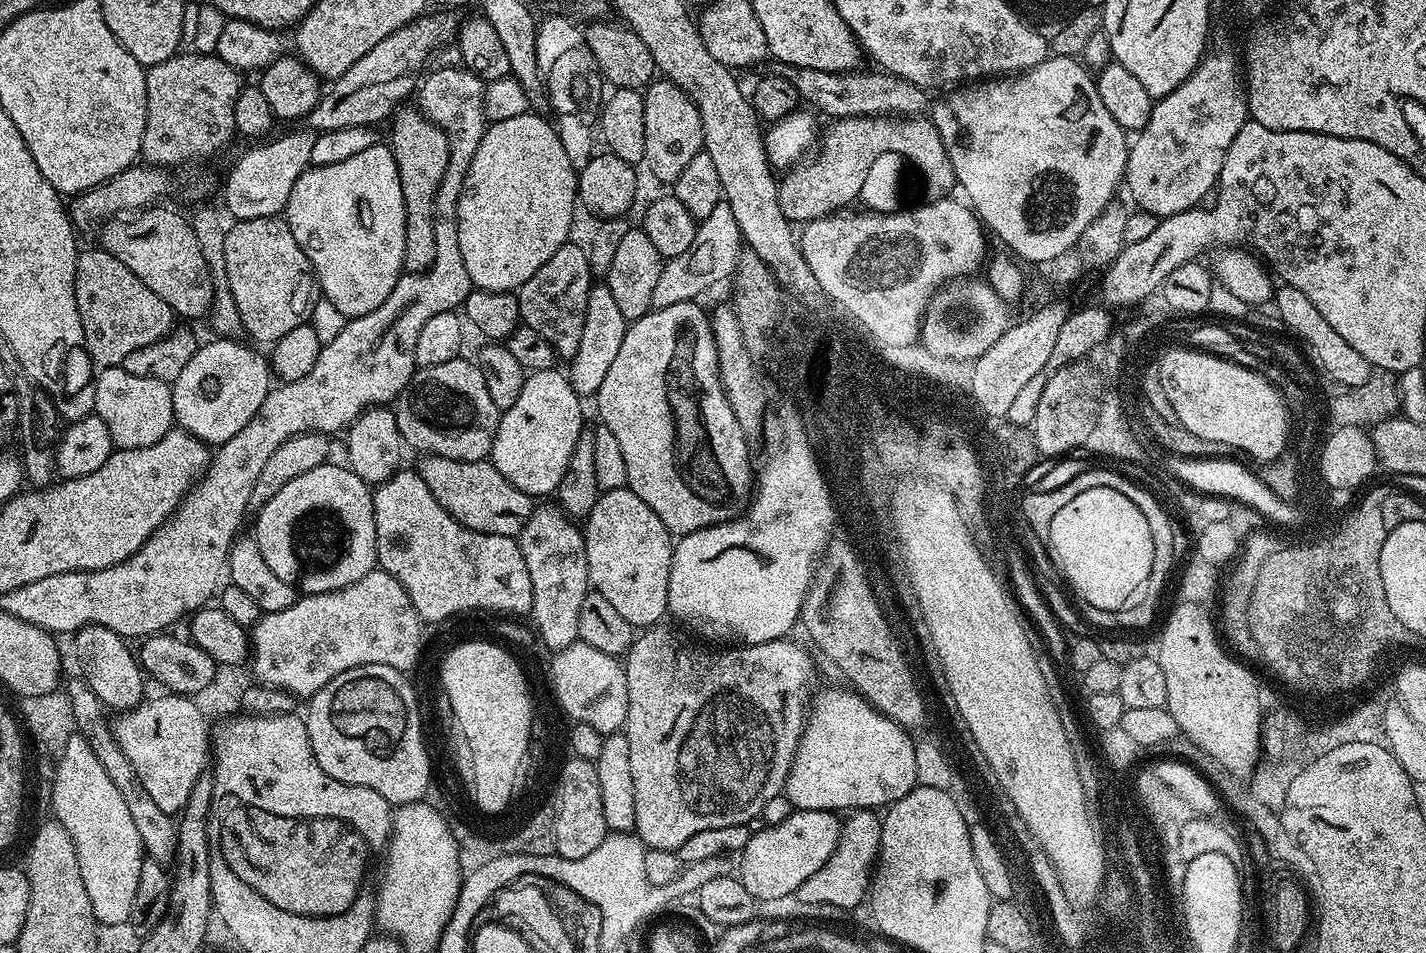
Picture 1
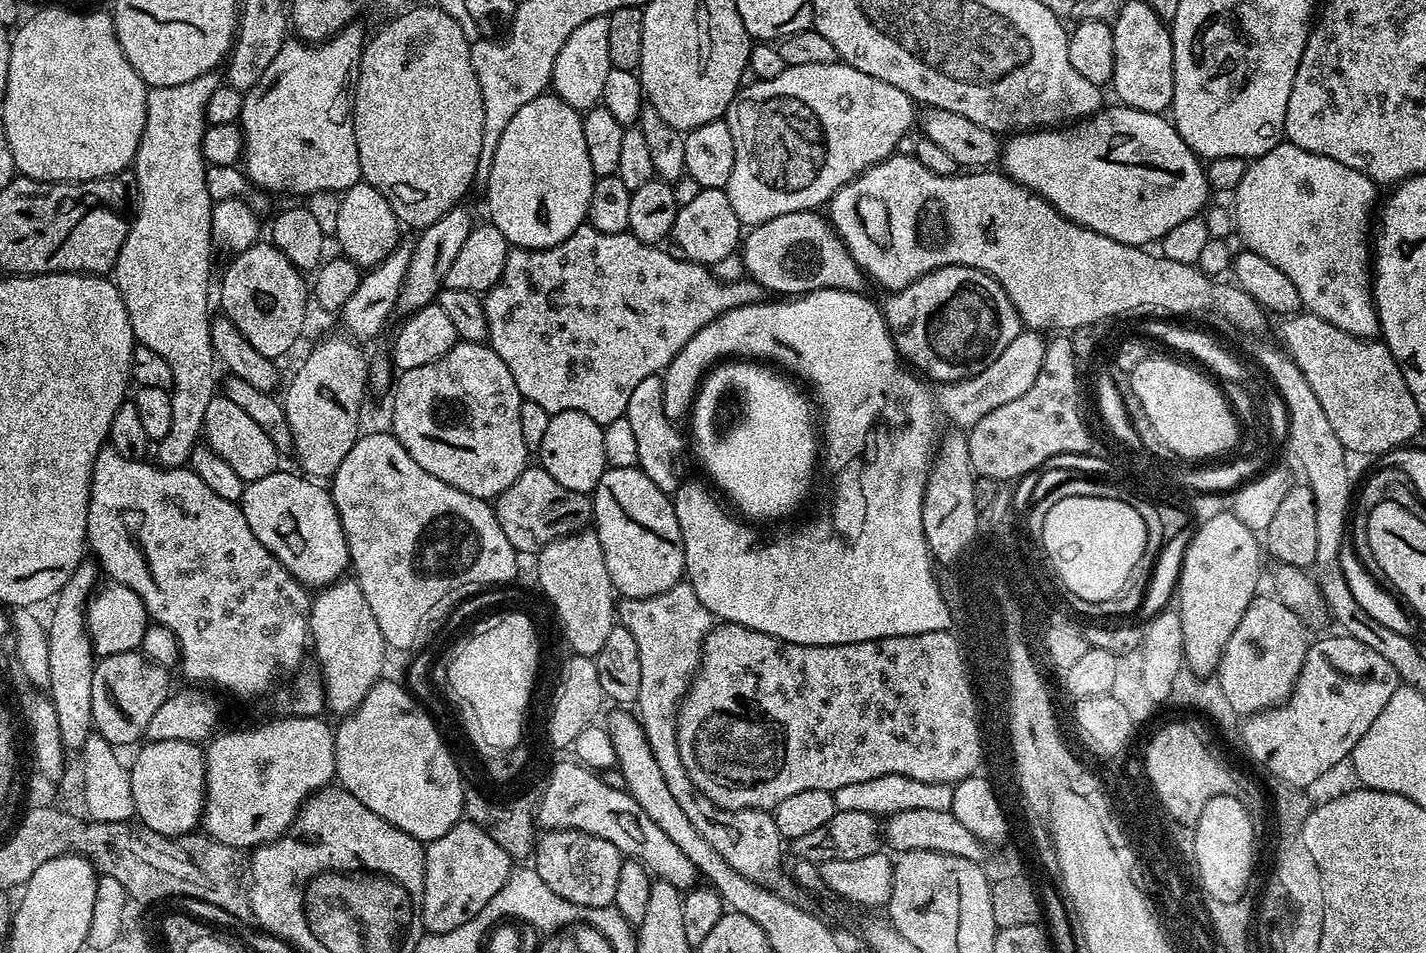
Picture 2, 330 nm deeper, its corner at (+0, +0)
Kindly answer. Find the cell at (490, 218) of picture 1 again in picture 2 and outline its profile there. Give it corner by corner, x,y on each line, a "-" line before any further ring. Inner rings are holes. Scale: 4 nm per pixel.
555,94
539,96
526,102
526,106
510,118
510,126
506,126
506,130
502,130
502,138
498,138
486,189
487,219
502,230
512,248
558,246
558,242
570,238
570,234
574,234
574,230
587,221
590,194
597,179
590,166
590,154
586,154
586,134
581,113

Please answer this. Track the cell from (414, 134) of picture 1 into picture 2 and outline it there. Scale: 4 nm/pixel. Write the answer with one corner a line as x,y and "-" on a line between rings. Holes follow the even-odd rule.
439,6
432,8
409,7
399,14
393,15
389,24
384,24
376,33
371,33
370,39
365,43
364,53
360,59
360,68
356,72
354,81
354,95
352,97
352,125
354,126
354,142
358,142
358,162
363,183
372,184
386,202
390,202
390,210
394,210
397,221
405,229
416,228
422,230
442,214
457,207
460,200
468,192
468,187
473,187
476,171
478,170
478,158
482,154
482,90
478,86
478,78
474,74
472,65
472,50
466,35
462,32
462,26

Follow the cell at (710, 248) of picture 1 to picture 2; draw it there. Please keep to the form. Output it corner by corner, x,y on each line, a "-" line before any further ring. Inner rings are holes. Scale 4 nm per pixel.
837,62
814,66
785,66
782,74
778,74
778,78
757,79
752,85
741,88
737,92
736,99
730,102
726,119
730,126
730,138
734,138
734,170
730,170
730,182
726,189
730,206
734,206
734,214
738,214
741,225
755,226
765,224
768,220
778,218
782,214
807,212
827,205
843,184
848,184
854,177
860,176
867,168
881,164
899,149
896,147
900,144
900,136
906,135
917,123
918,108
906,93
898,90
898,86
890,86
890,82
878,82
878,78
870,78
870,74
862,74
862,70
854,70
854,66

